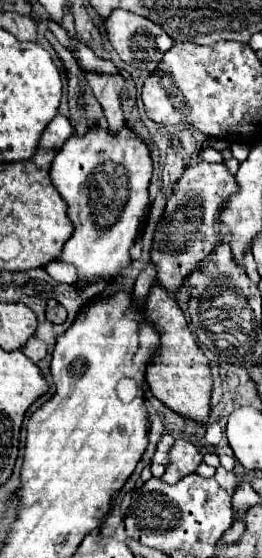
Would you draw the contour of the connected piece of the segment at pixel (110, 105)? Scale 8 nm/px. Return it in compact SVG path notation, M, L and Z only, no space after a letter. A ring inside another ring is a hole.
M86 74L90 88L96 96L96 100L100 102L104 116L108 120L108 128L112 134L116 134L124 124L124 114L122 114L122 106L120 106L120 90L124 88L124 76L122 74L114 74L114 76L106 76L106 74Z

